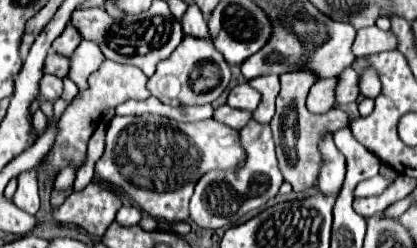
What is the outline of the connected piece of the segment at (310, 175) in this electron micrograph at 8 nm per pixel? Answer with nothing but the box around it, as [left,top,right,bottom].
[270,70,350,192]

